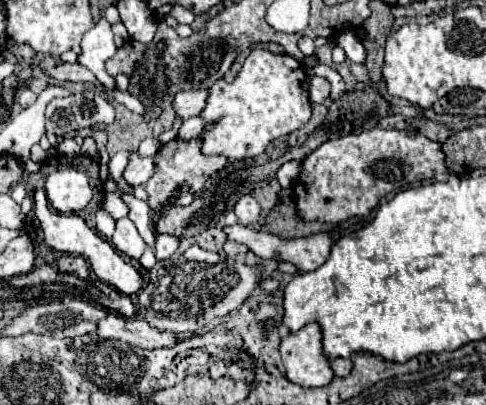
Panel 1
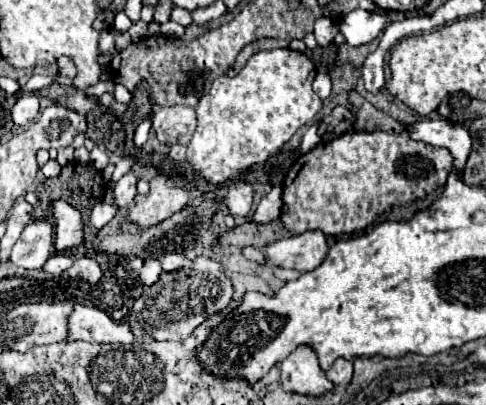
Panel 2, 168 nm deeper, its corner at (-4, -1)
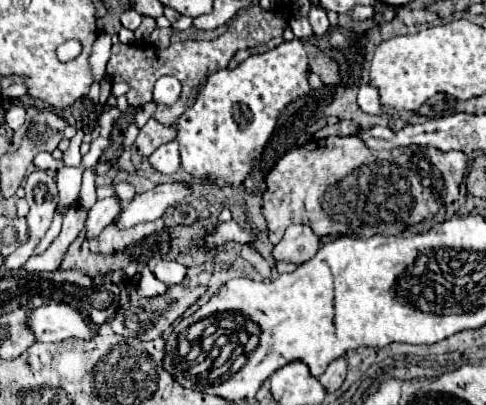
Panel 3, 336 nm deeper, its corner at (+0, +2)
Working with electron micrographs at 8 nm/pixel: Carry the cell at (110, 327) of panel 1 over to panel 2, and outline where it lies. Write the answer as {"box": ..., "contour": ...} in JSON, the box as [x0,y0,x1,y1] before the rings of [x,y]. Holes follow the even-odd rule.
{"box":[66,304,134,344],"contour":[[[74,304],[74,310],[68,316],[66,340],[86,340],[94,344],[134,344],[134,336],[128,324],[114,322],[106,312],[82,304]]]}

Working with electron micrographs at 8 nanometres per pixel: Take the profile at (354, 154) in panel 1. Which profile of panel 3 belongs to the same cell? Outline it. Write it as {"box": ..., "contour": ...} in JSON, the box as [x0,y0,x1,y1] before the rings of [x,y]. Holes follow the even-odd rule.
{"box":[262,135,466,245],"contour":[[[350,135],[350,137],[326,137],[326,139],[320,139],[320,141],[308,141],[306,145],[294,149],[294,151],[288,151],[276,165],[274,169],[266,175],[266,193],[262,195],[262,211],[264,211],[264,217],[268,221],[268,239],[276,245],[284,231],[294,225],[294,223],[304,223],[308,227],[312,227],[312,231],[316,235],[348,235],[348,237],[372,237],[376,233],[380,235],[400,235],[404,227],[408,225],[416,225],[416,223],[422,223],[426,221],[428,217],[432,217],[440,205],[450,205],[452,201],[458,199],[458,187],[464,179],[464,171],[466,171],[466,155],[464,153],[456,153],[456,151],[448,151],[448,153],[440,153],[440,149],[420,149],[418,145],[414,147],[404,147],[404,149],[390,149],[390,151],[376,151],[376,149],[368,149],[364,145],[364,141],[360,141],[360,137],[356,135]]]}

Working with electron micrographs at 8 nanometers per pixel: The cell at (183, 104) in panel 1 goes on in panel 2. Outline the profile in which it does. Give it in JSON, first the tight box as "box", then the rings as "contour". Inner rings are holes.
{"box":[152,106,196,144],"contour":[[[186,106],[156,108],[152,112],[152,130],[160,144],[188,144],[196,130],[196,112]]]}

